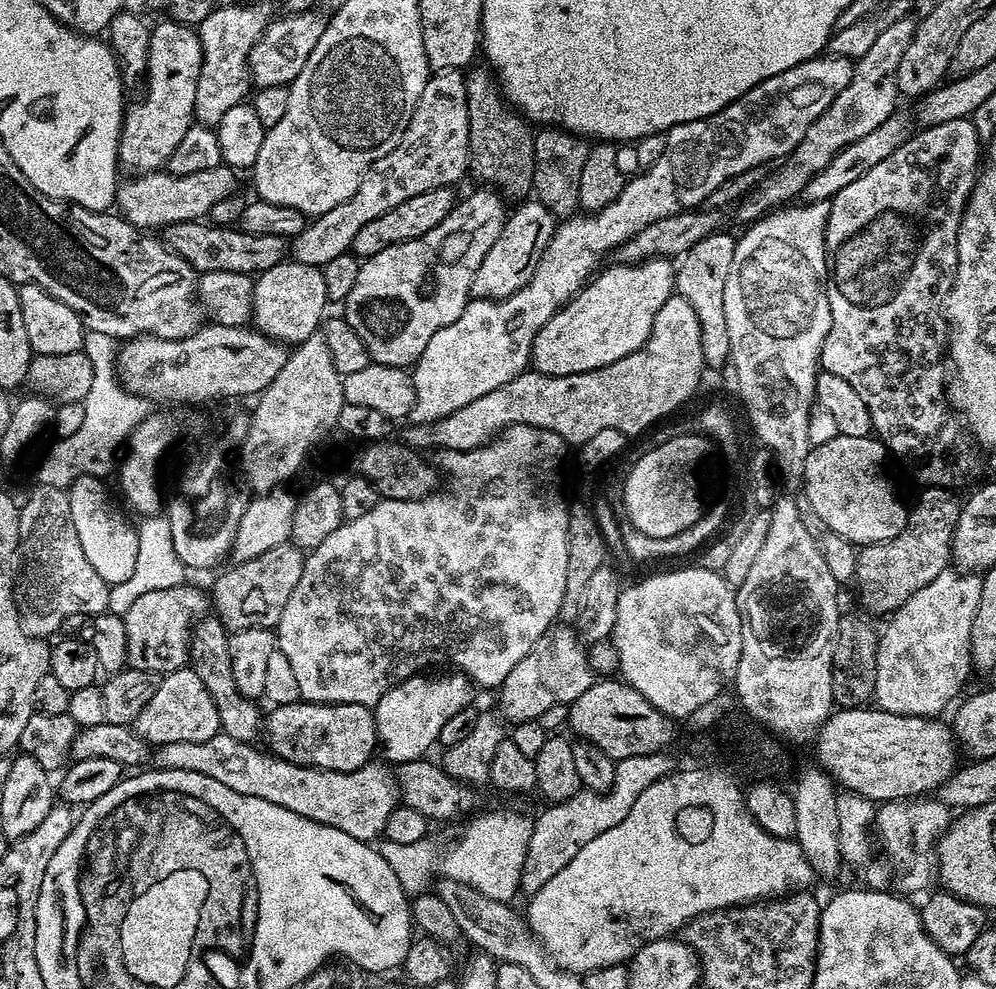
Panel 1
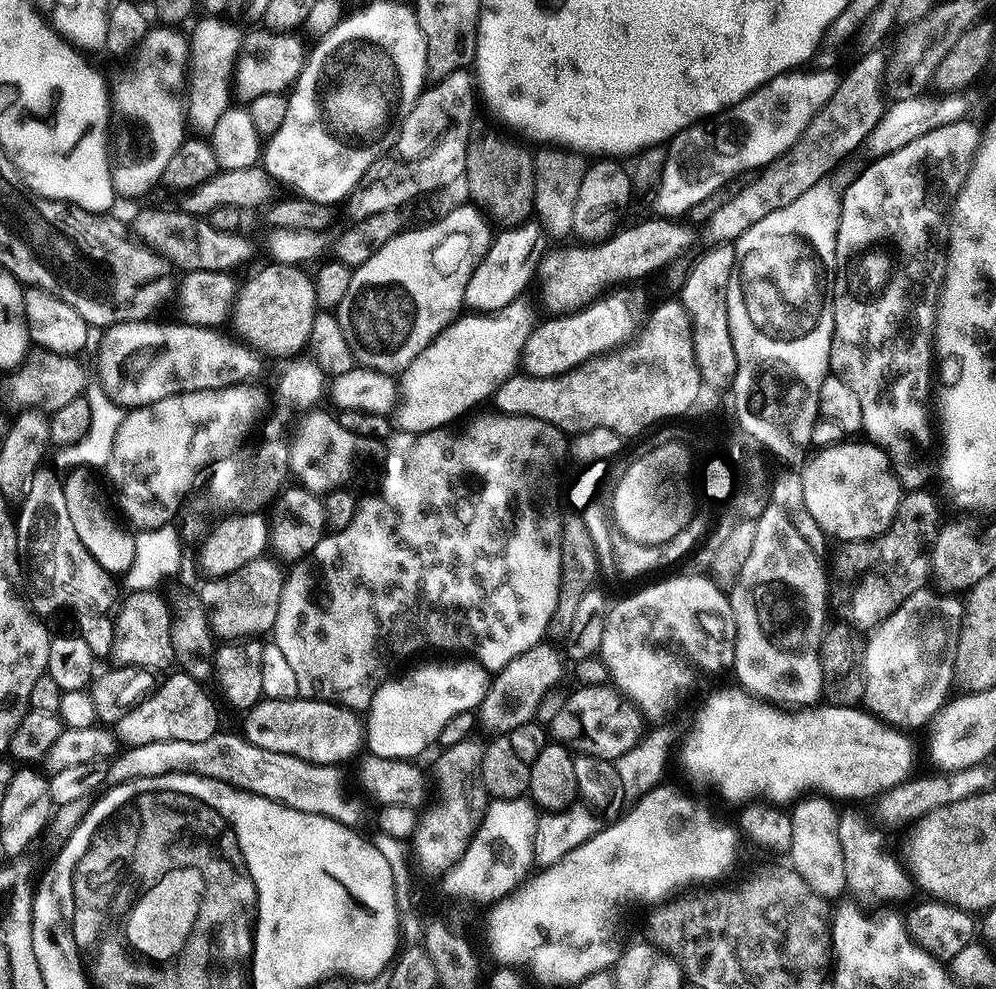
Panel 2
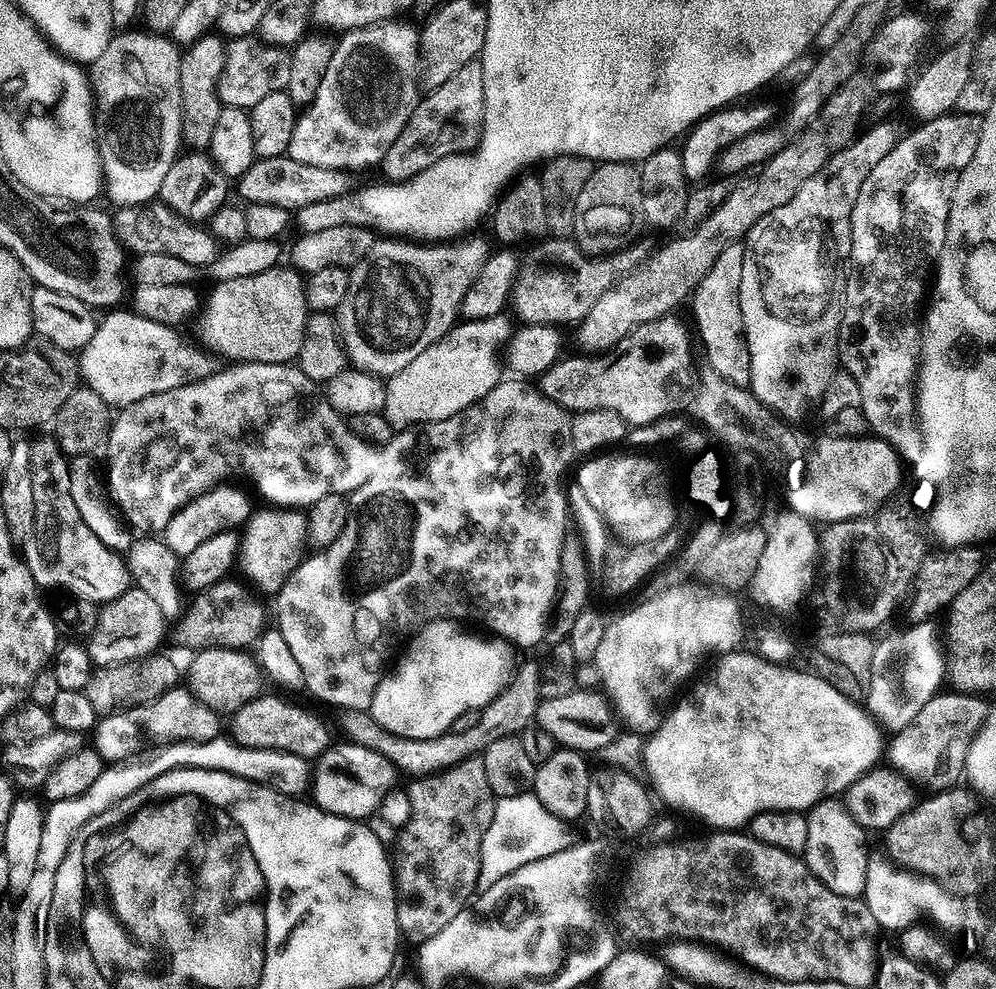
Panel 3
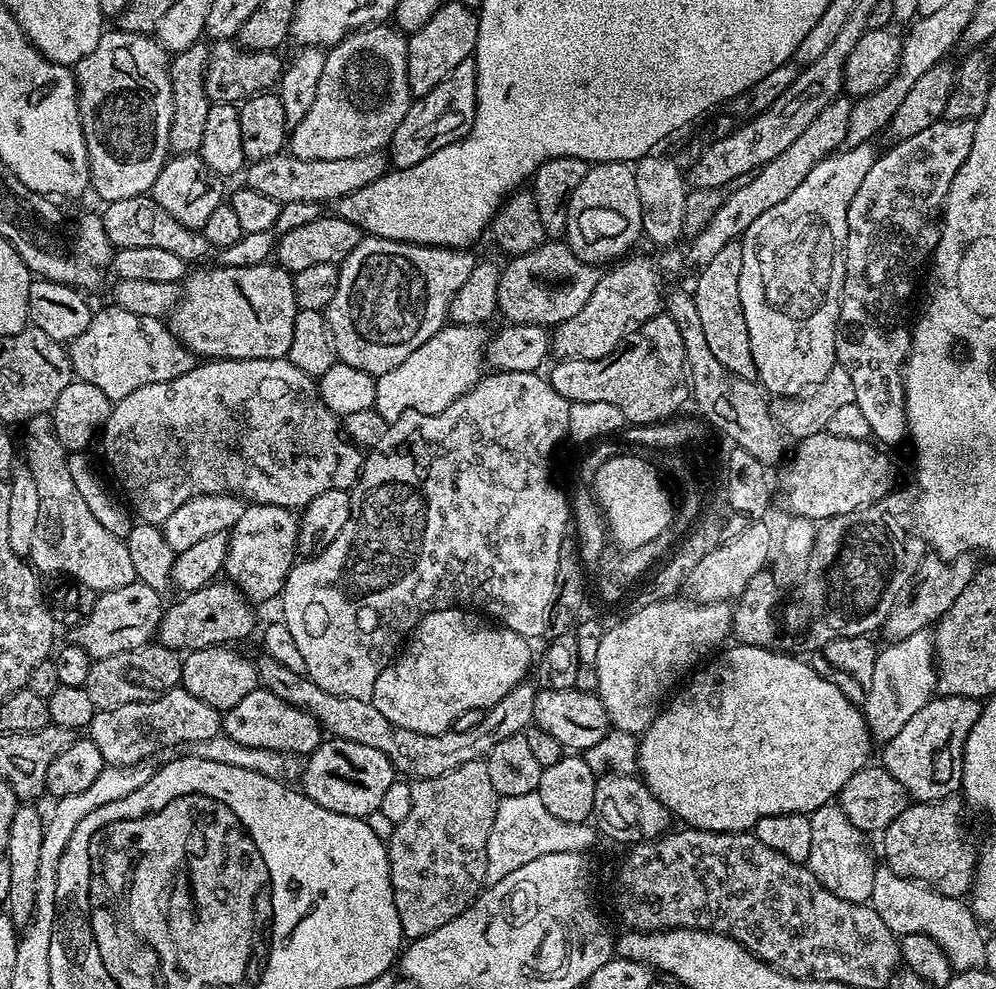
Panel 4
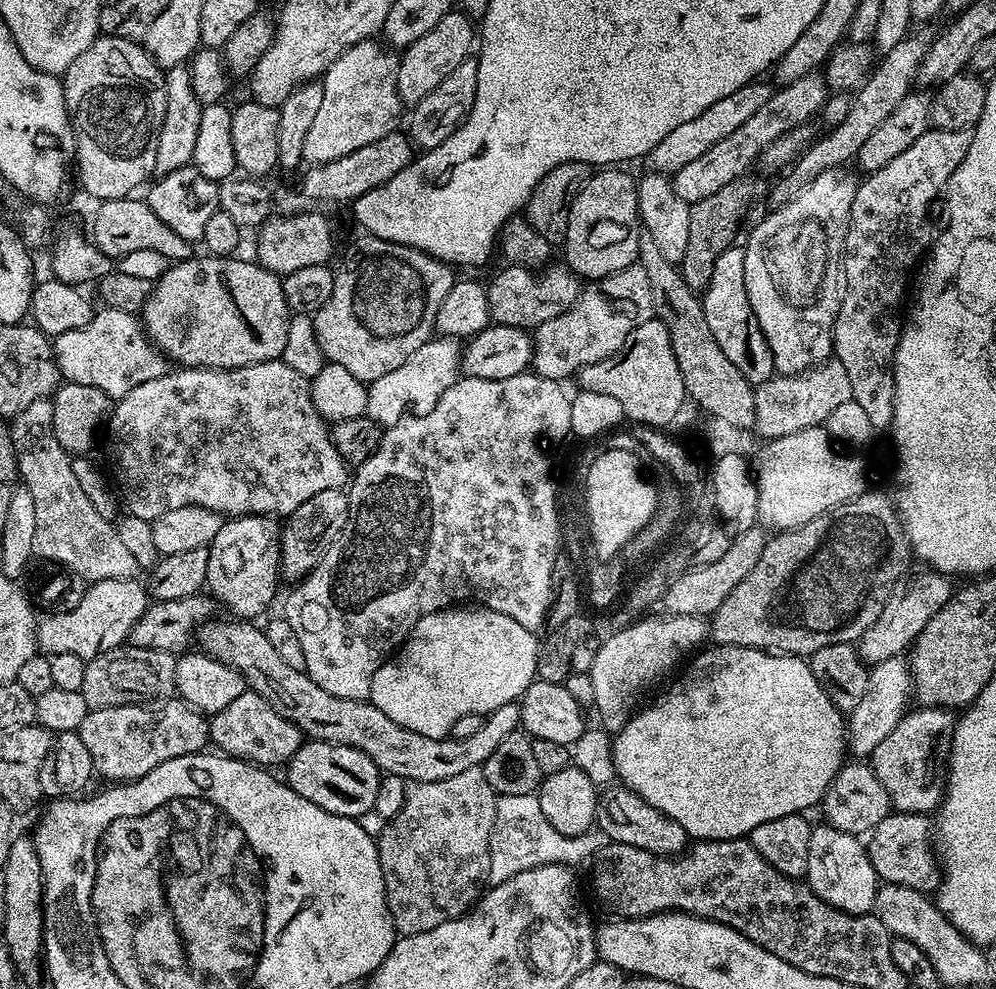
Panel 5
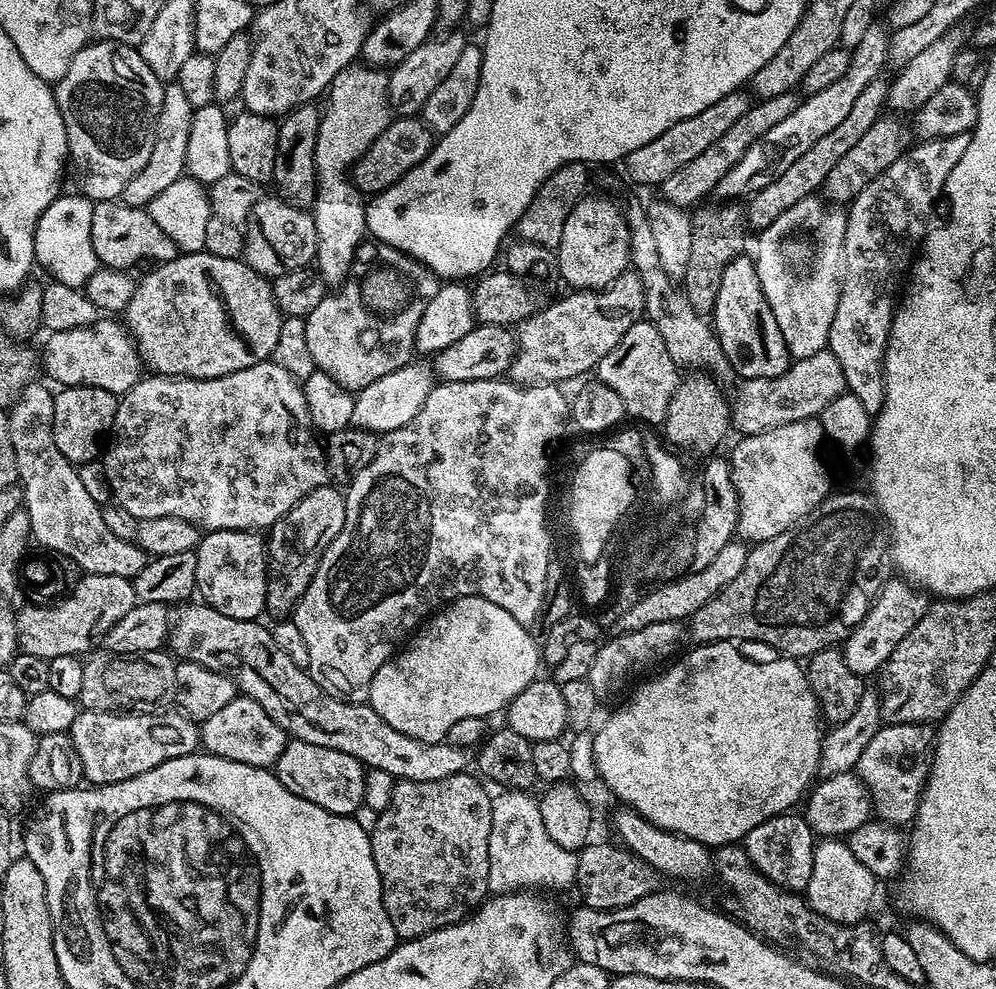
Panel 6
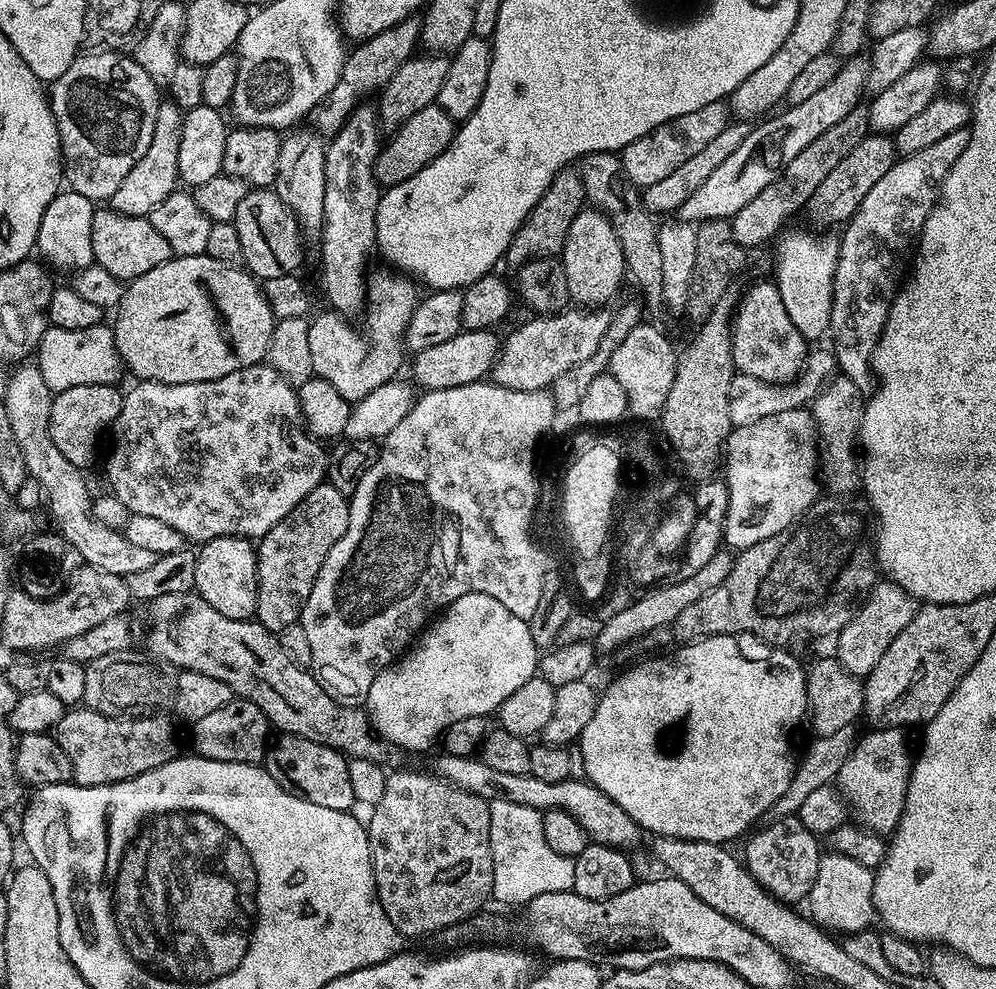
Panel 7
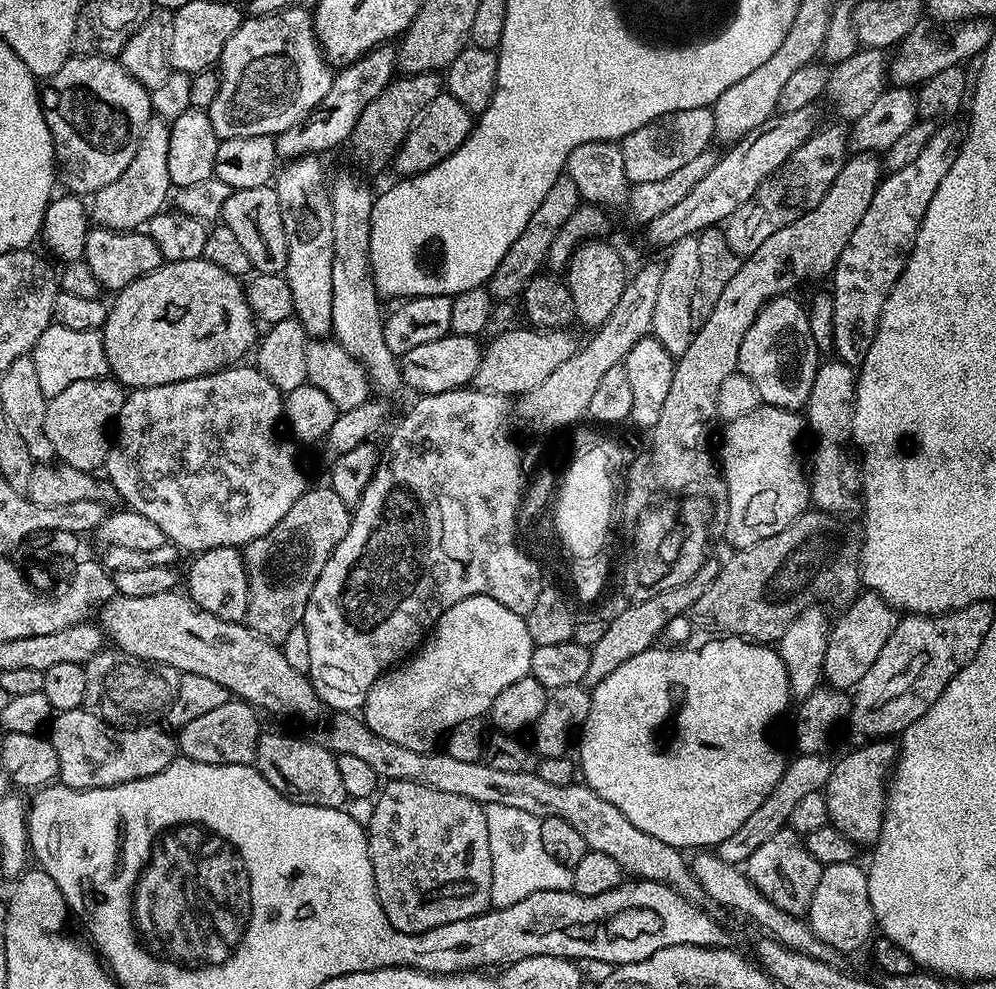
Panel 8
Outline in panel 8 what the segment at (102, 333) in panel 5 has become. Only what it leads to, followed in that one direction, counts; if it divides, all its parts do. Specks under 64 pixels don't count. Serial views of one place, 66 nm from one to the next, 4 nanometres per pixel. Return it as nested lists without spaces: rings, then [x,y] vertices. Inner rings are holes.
[[[53,322],[46,330],[42,330],[42,338],[38,338],[30,355],[34,362],[34,371],[38,374],[38,386],[42,386],[42,394],[49,398],[54,394],[62,394],[62,390],[66,390],[66,386],[71,386],[73,382],[102,380],[109,375],[104,338],[100,332],[94,330],[70,330],[66,326]]]

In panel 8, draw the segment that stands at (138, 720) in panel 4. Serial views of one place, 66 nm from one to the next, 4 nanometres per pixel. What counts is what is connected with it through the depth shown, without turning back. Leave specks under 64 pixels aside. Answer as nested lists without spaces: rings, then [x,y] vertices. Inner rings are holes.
[[[85,707],[55,713],[50,720],[50,739],[58,750],[59,783],[81,792],[150,778],[166,770],[177,759],[178,740],[171,731],[156,726],[152,722],[143,726],[107,724]]]

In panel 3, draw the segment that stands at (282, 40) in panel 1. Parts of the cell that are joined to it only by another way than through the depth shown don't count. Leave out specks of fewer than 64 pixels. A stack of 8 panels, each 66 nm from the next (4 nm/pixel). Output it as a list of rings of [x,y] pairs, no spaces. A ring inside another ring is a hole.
[[[259,35],[233,36],[224,49],[222,78],[218,80],[218,98],[226,108],[251,110],[261,98],[285,91],[290,77],[289,49],[265,42]]]

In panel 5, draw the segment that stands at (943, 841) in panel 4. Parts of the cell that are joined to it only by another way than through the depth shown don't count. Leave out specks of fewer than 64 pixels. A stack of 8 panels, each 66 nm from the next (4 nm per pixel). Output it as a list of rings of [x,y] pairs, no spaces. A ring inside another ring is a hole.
[[[889,812],[878,826],[872,829],[866,840],[868,857],[877,877],[884,884],[910,887],[925,894],[935,893],[940,887],[941,869],[934,851],[934,828],[929,817],[919,812]]]

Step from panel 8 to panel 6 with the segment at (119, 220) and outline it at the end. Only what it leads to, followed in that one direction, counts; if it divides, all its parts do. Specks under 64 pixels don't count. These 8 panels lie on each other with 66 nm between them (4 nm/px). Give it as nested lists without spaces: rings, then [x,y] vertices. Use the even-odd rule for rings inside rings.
[[[175,82],[164,84],[164,93],[162,94],[162,110],[158,110],[158,122],[156,123],[156,141],[154,150],[150,150],[150,162],[126,182],[126,190],[123,194],[125,204],[142,208],[147,206],[157,194],[162,194],[162,190],[168,189],[178,178],[185,175],[186,166],[186,146],[190,139],[190,124],[194,109],[186,99],[186,93],[182,86]]]

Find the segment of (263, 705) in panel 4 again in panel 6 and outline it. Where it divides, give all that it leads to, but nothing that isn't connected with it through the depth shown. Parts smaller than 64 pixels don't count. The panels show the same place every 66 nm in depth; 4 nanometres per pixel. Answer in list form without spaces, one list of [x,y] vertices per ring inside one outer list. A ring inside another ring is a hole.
[[[238,694],[223,710],[210,714],[210,718],[199,721],[200,748],[207,755],[226,758],[230,762],[242,762],[246,766],[271,769],[278,762],[278,754],[286,750],[290,739],[288,733],[258,706],[249,696]]]

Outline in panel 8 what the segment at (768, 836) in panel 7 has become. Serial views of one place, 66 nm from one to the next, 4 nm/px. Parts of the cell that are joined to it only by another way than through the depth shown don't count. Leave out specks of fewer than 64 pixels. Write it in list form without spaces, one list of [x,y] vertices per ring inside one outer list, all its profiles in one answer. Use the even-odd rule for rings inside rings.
[[[784,827],[774,834],[754,854],[750,854],[746,865],[748,881],[763,894],[778,910],[786,910],[786,914],[803,917],[807,913],[810,902],[814,898],[814,890],[818,890],[818,878],[822,878],[825,865],[816,861],[814,854],[808,852],[801,833],[793,832],[791,827]]]

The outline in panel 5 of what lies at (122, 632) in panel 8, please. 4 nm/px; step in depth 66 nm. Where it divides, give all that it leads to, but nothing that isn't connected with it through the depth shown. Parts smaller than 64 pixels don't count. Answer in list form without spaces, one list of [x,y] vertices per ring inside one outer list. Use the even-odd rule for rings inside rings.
[[[213,618],[200,625],[199,651],[238,670],[245,685],[266,698],[266,702],[270,702],[270,706],[274,706],[282,718],[294,722],[294,726],[298,726],[307,739],[354,746],[354,750],[362,750],[362,754],[369,756],[379,766],[381,773],[401,776],[405,782],[442,782],[446,778],[454,778],[454,774],[479,768],[503,740],[510,738],[510,734],[520,728],[520,706],[514,703],[488,713],[482,727],[475,734],[470,734],[470,738],[439,740],[426,738],[426,734],[414,734],[414,730],[406,730],[406,726],[398,726],[398,722],[386,718],[386,714],[382,714],[382,710],[368,700],[338,698],[322,690],[322,686],[308,677],[307,672],[294,670],[294,666],[288,665],[278,655],[278,650],[274,650],[263,627],[255,628],[255,623],[239,618],[227,619]]]

